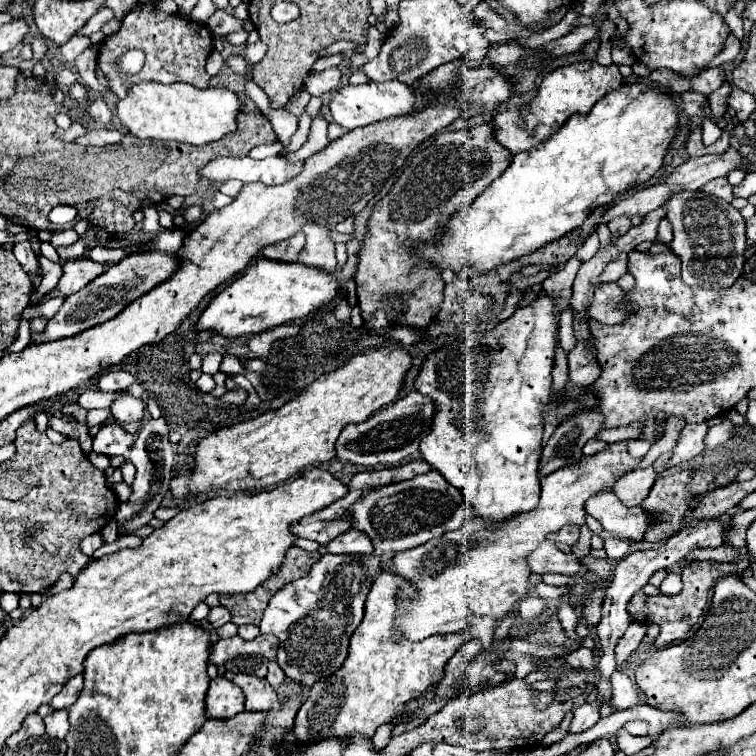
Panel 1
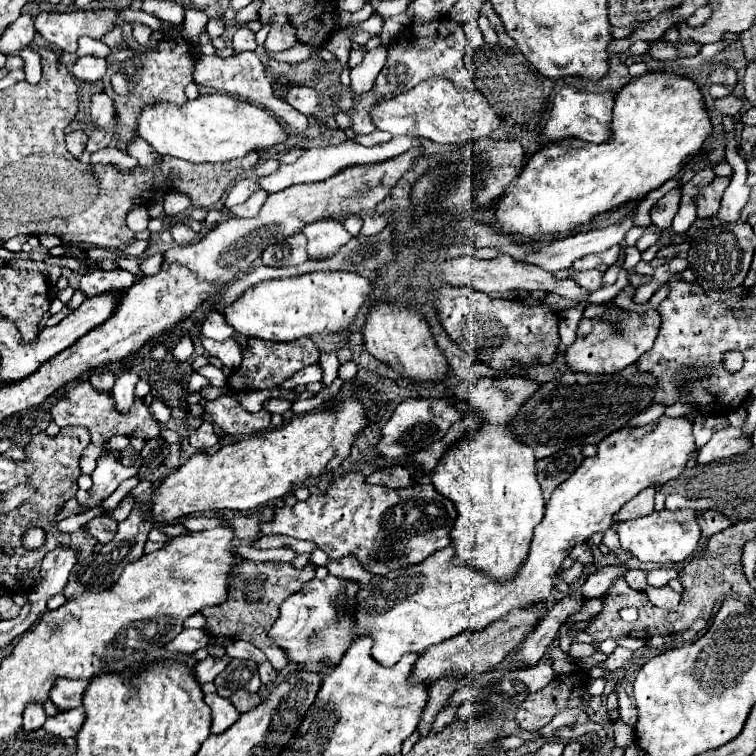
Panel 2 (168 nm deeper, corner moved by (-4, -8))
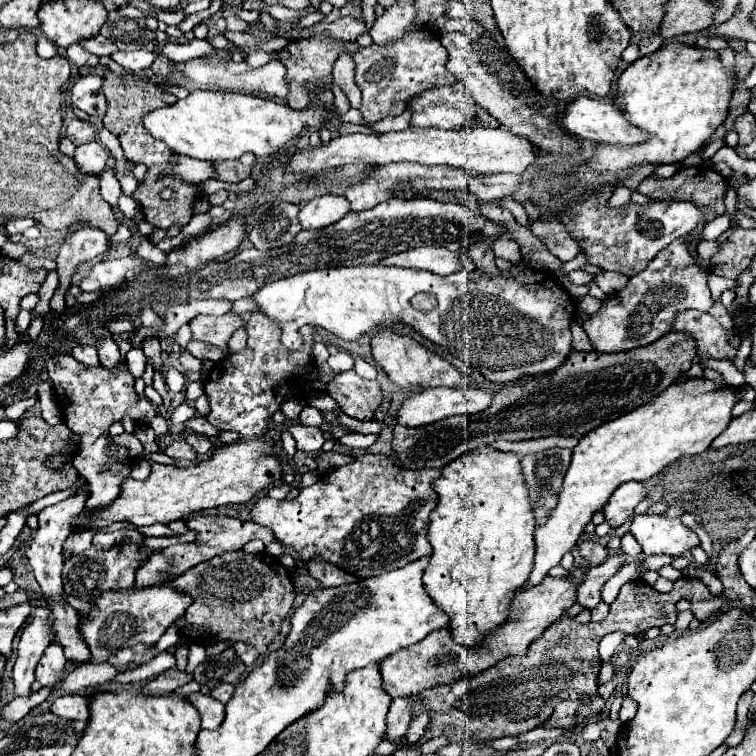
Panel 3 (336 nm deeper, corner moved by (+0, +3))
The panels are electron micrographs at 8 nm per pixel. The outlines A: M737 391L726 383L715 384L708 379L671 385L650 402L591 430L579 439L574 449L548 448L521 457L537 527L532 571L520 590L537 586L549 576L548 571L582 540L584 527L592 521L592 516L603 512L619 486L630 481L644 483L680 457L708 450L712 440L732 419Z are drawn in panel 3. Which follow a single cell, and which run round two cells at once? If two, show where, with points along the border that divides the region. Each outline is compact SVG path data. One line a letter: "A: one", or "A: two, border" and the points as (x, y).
A: two, border (572, 449), (569, 465), (556, 495), (555, 504), (548, 513), (545, 522), (537, 525)

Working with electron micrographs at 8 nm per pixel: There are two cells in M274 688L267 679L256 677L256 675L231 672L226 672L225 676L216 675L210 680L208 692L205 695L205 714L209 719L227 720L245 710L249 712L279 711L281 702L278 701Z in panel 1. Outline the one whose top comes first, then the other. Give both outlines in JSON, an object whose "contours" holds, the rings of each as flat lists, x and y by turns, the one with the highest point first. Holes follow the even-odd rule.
{"contours":[[[226,672,225,677,241,687,245,696,245,710,249,712,279,711,281,702,267,679,246,673]],[[223,675,210,680,205,695,205,714,209,719,227,720,245,711,245,696,241,687]]]}

